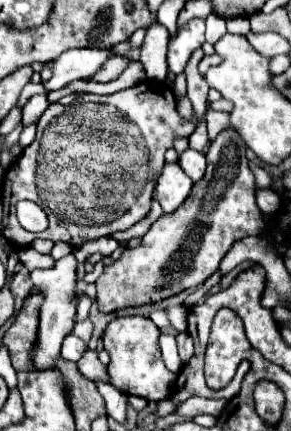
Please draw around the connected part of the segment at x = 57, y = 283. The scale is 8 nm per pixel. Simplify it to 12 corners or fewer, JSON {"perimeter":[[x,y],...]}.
{"perimeter":[[76,258],[30,274],[44,296],[34,364],[48,370],[76,324]]}

